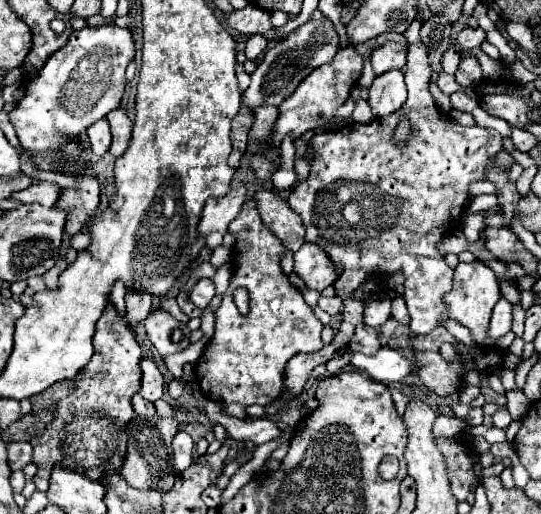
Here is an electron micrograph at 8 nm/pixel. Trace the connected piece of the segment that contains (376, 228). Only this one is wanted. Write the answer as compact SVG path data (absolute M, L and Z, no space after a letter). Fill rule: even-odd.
M409 44L407 64L403 68L405 82L407 82L407 102L385 118L375 118L369 124L349 124L337 130L319 132L311 138L313 156L309 158L311 172L305 180L295 182L289 192L289 206L301 216L305 224L305 242L315 242L323 248L329 260L341 268L337 282L333 284L335 294L343 300L343 322L339 332L335 334L329 346L323 346L319 352L313 354L297 354L285 368L285 382L283 388L291 388L293 396L303 392L303 384L307 382L311 370L319 364L325 364L335 352L347 348L349 338L357 324L363 324L363 300L357 300L353 294L355 290L365 284L369 278L389 278L397 272L405 276L405 292L403 298L409 308L411 316L411 332L415 334L429 334L441 326L443 318L449 318L449 308L443 302L443 296L453 288L453 270L447 266L445 256L437 250L437 242L453 228L459 226L465 204L469 202L469 184L477 180L487 180L487 168L493 164L495 156L503 150L503 136L495 130L479 128L479 126L461 126L449 118L449 114L441 112L429 94L429 80L431 80L431 66L429 66L429 52L421 44ZM407 116L415 128L413 138L407 142L409 146L395 146L391 142L393 130L397 122Z

